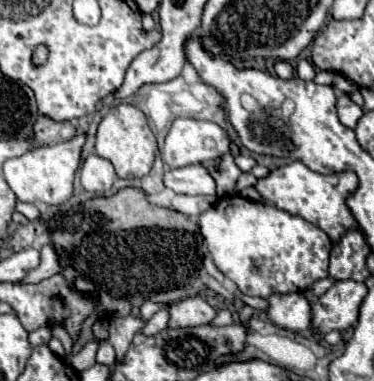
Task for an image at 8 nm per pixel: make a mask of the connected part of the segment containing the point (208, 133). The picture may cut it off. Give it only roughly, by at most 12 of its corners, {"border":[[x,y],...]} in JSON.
{"border":[[177,118],[163,144],[171,168],[229,152],[215,122]]}

